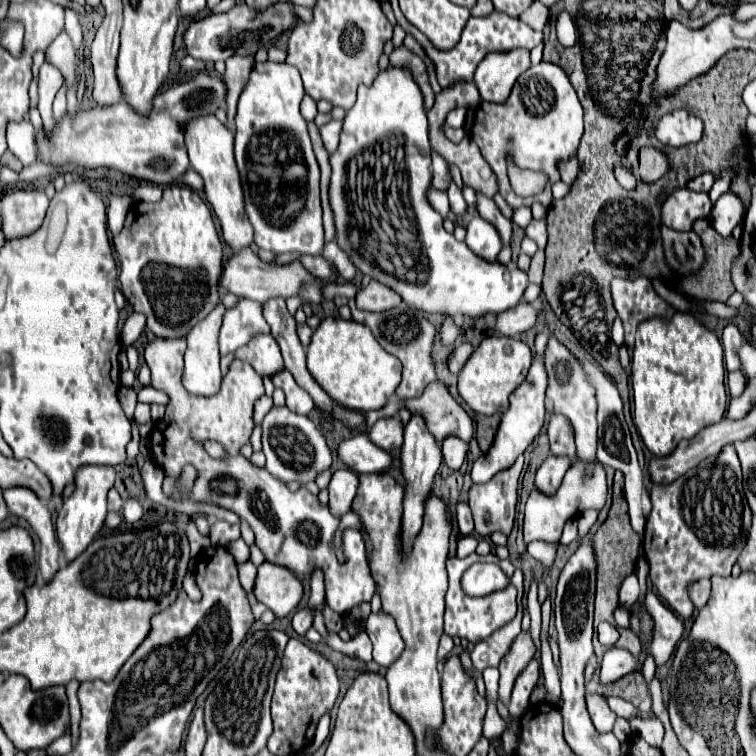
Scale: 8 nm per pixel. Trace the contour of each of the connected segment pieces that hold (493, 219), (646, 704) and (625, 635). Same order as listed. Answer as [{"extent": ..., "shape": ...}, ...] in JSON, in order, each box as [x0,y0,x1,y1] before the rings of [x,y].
[{"extent":[477,194,511,244],"shape":[[[477,194],[477,210],[479,210],[481,218],[485,218],[487,222],[491,222],[497,228],[497,232],[501,234],[503,244],[509,244],[509,238],[511,238],[511,222],[501,214],[501,210],[495,204],[495,200],[493,198],[487,198],[483,194]]]},{"extent":[605,670,651,712],"shape":[[[635,670],[633,674],[627,674],[611,684],[605,684],[605,696],[619,696],[631,704],[635,704],[641,712],[651,712],[651,694],[649,684],[643,678],[641,670]]]},{"extent":[617,628,641,656],"shape":[[[619,628],[619,634],[621,634],[621,638],[619,638],[617,646],[619,646],[619,648],[629,650],[633,656],[635,656],[635,654],[637,654],[637,656],[641,656],[641,644],[639,644],[637,634],[635,634],[635,632],[631,632],[631,630],[623,630],[623,628]]]}]

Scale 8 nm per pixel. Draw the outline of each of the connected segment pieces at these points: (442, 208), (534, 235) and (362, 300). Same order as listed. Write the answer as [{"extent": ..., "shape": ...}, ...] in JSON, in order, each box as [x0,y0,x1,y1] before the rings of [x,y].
[{"extent":[427,188,449,218],"shape":[[[431,188],[431,190],[429,190],[429,194],[427,194],[427,200],[429,200],[429,204],[431,204],[437,212],[441,212],[441,216],[443,216],[443,218],[449,214],[449,200],[447,200],[447,192]]]},{"extent":[525,220,547,250],"shape":[[[531,220],[531,224],[525,228],[525,232],[531,240],[537,242],[539,250],[543,250],[547,246],[547,226],[543,220]]]},{"extent":[357,280,403,312],"shape":[[[371,280],[357,294],[357,308],[369,310],[369,312],[383,312],[383,310],[397,308],[401,304],[403,304],[401,296],[377,280]]]}]

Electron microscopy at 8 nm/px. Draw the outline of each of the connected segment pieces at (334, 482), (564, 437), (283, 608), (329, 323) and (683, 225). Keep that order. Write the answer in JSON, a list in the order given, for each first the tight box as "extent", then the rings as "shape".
[{"extent":[329,468,357,518],"shape":[[[349,468],[335,470],[333,478],[329,482],[329,510],[337,518],[343,518],[357,492],[357,474]]]},{"extent":[549,416,575,460],"shape":[[[551,416],[549,426],[549,444],[551,444],[551,454],[553,456],[567,456],[573,460],[575,456],[575,432],[573,426],[565,416]]]},{"extent":[255,562,303,618],"shape":[[[263,562],[259,566],[257,580],[255,580],[255,596],[269,610],[273,610],[277,618],[283,618],[283,616],[291,614],[299,606],[299,602],[303,598],[303,582],[285,566],[279,566],[279,564],[273,564],[273,562]]]},{"extent":[307,316,401,412],"shape":[[[333,316],[325,318],[311,338],[307,368],[333,400],[359,412],[381,410],[401,384],[401,362],[379,346],[369,326]]]},{"extent":[661,188,711,230],"shape":[[[686,188],[675,190],[661,208],[661,224],[677,230],[693,230],[695,220],[707,218],[711,212],[709,194],[695,192]]]}]

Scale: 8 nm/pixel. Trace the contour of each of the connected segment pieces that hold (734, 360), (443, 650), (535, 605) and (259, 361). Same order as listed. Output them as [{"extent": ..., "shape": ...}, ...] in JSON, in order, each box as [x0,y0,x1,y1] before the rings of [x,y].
[{"extent":[721,324,743,372],"shape":[[[727,324],[721,336],[721,344],[723,344],[723,352],[725,352],[725,366],[727,372],[735,372],[741,368],[741,360],[739,360],[739,348],[743,344],[743,336],[739,332],[739,328],[735,324]]]},{"extent":[437,636,453,660],"shape":[[[441,636],[440,642],[439,642],[439,648],[437,652],[437,657],[439,660],[445,660],[449,654],[451,654],[451,651],[453,650],[453,638],[451,636]]]},{"extent":[527,578,541,646],"shape":[[[537,578],[531,582],[529,586],[529,592],[527,592],[527,612],[531,616],[531,634],[533,634],[533,640],[539,646],[539,630],[541,630],[541,604],[537,602]]]},{"extent":[235,334,283,376],"shape":[[[255,334],[247,346],[235,352],[235,356],[249,362],[261,376],[275,376],[283,370],[281,352],[271,334]]]}]

